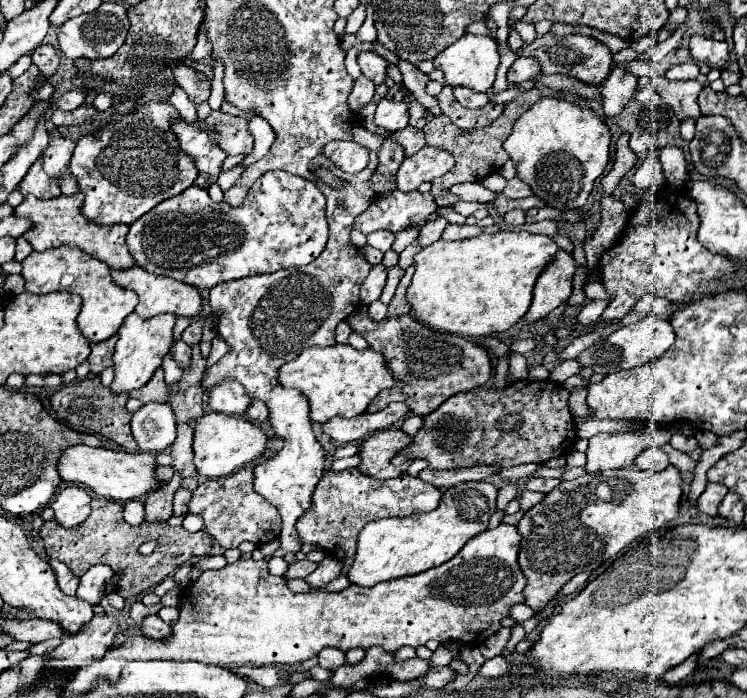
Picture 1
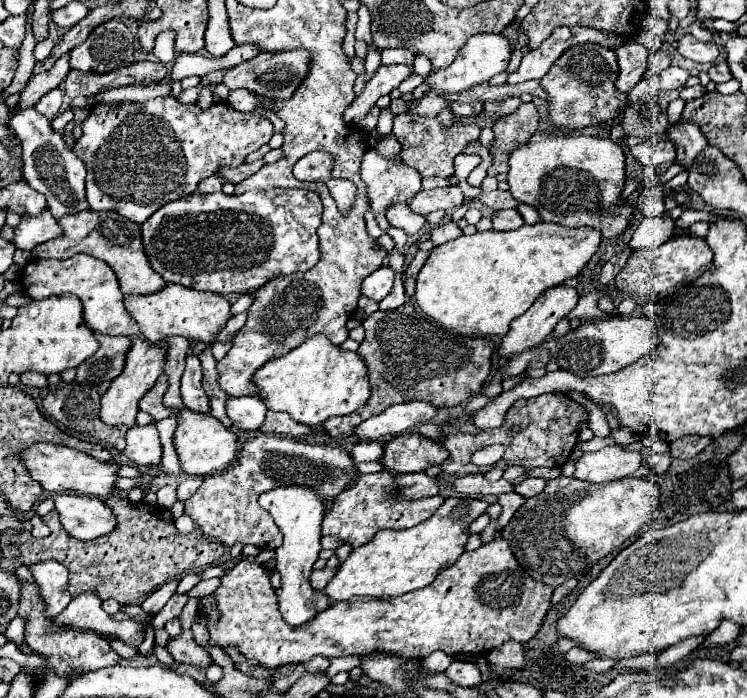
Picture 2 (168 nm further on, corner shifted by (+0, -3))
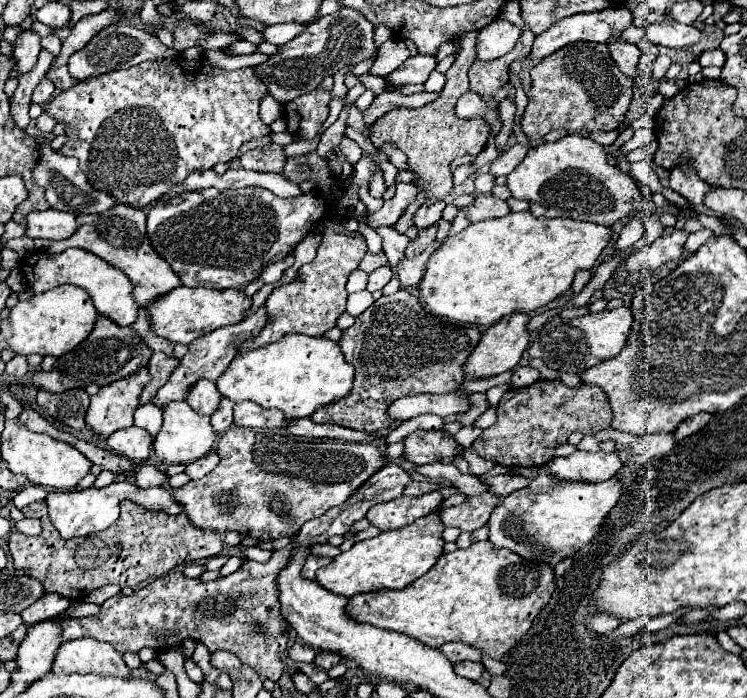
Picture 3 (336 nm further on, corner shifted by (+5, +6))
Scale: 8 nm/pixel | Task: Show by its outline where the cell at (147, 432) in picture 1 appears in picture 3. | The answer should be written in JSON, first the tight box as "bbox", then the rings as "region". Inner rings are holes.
{"bbox":[107,425,153,461],"region":[[[135,425],[129,429],[115,431],[107,439],[107,445],[111,451],[115,451],[117,455],[123,455],[131,461],[147,459],[151,453],[151,443],[153,443],[153,437],[145,429],[135,427]]]}

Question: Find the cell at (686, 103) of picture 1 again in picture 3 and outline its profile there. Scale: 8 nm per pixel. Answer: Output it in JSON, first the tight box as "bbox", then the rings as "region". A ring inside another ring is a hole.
{"bbox":[669,159,711,205],"region":[[[685,159],[679,167],[675,167],[671,171],[669,177],[669,187],[673,191],[677,191],[679,195],[683,195],[691,205],[699,205],[703,203],[703,195],[711,189],[707,183],[703,183],[699,179],[699,175],[689,167],[689,161]]]}

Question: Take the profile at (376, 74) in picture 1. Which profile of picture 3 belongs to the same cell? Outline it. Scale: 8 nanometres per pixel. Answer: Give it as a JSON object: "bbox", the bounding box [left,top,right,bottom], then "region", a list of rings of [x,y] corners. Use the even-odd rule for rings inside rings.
{"bbox":[387,55,437,85],"region":[[[415,55],[415,57],[409,57],[399,69],[395,69],[387,77],[395,85],[425,83],[435,67],[437,67],[437,57],[435,55]]]}

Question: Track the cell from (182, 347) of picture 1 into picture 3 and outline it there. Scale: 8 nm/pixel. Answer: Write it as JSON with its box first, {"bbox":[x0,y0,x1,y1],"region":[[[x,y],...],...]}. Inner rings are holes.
{"bbox":[187,379,221,415],"region":[[[201,379],[195,383],[195,387],[191,387],[189,395],[187,395],[187,403],[199,413],[199,415],[213,415],[219,409],[221,403],[221,395],[215,387],[213,381]]]}

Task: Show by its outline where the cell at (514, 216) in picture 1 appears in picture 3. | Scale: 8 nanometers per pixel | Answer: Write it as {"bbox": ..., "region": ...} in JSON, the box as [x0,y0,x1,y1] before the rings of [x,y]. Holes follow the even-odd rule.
{"bbox":[461,195,511,223],"region":[[[477,195],[473,205],[461,207],[461,211],[465,213],[465,217],[475,223],[475,221],[483,221],[483,219],[495,219],[495,217],[505,217],[511,209],[505,201],[493,197],[493,195]]]}

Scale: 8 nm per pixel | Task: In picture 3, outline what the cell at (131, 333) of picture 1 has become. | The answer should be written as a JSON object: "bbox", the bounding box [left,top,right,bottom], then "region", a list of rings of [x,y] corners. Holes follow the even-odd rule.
{"bbox":[85,369,149,439],"region":[[[143,369],[137,375],[101,387],[99,393],[91,397],[85,423],[91,427],[95,437],[109,439],[111,433],[133,425],[133,413],[139,407],[141,389],[149,379],[149,371]]]}

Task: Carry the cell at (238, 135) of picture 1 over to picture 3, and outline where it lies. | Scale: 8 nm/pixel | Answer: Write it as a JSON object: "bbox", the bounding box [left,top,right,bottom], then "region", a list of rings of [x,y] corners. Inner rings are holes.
{"bbox":[53,55,271,207],"region":[[[183,55],[179,59],[163,59],[163,63],[145,61],[131,69],[87,79],[55,95],[53,113],[57,121],[65,123],[67,135],[59,151],[61,155],[79,159],[79,167],[99,191],[107,191],[119,203],[143,207],[179,185],[189,173],[213,169],[217,163],[229,163],[245,141],[269,135],[271,129],[259,119],[259,105],[267,93],[253,67],[225,71],[211,65],[203,55],[193,61]]]}

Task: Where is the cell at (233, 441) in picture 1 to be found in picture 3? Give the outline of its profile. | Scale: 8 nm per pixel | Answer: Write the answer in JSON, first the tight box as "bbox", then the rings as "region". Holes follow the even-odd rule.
{"bbox":[153,401,217,465],"region":[[[173,401],[167,407],[163,407],[163,425],[161,425],[161,431],[153,439],[153,449],[155,449],[155,455],[169,465],[171,463],[187,465],[211,453],[215,439],[217,439],[217,433],[211,427],[207,415],[197,415],[185,401]]]}

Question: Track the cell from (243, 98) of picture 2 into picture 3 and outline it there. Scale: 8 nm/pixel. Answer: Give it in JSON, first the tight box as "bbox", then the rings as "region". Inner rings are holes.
{"bbox":[261,95,283,125],"region":[[[267,95],[267,97],[263,97],[263,101],[261,101],[261,121],[265,123],[265,125],[271,125],[275,119],[279,119],[279,117],[283,117],[283,105],[281,103],[277,103],[271,95]]]}

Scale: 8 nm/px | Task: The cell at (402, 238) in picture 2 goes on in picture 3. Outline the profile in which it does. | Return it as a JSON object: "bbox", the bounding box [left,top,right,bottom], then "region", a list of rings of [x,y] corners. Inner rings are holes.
{"bbox":[357,185,383,213],"region":[[[359,185],[357,187],[357,191],[359,191],[359,199],[367,205],[367,209],[369,209],[369,213],[375,213],[375,211],[379,211],[381,209],[381,205],[383,205],[383,199],[377,199],[377,197],[373,197],[371,193],[369,193],[369,185]]]}

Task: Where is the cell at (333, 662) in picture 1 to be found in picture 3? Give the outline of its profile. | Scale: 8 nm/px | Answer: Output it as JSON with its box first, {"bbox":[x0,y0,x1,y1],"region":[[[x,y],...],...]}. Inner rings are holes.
{"bbox":[289,643,315,661],"region":[[[295,643],[295,645],[291,645],[289,647],[289,657],[293,659],[293,661],[313,661],[315,659],[315,651],[311,649],[311,647],[307,647],[307,645],[299,645],[299,643]]]}

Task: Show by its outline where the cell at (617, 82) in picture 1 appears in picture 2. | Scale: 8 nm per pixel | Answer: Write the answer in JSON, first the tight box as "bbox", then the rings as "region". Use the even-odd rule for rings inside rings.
{"bbox":[616,42,648,94],"region":[[[628,42],[616,50],[618,56],[618,80],[616,80],[616,90],[622,94],[628,94],[636,82],[642,78],[646,64],[648,64],[648,52],[642,44]]]}

